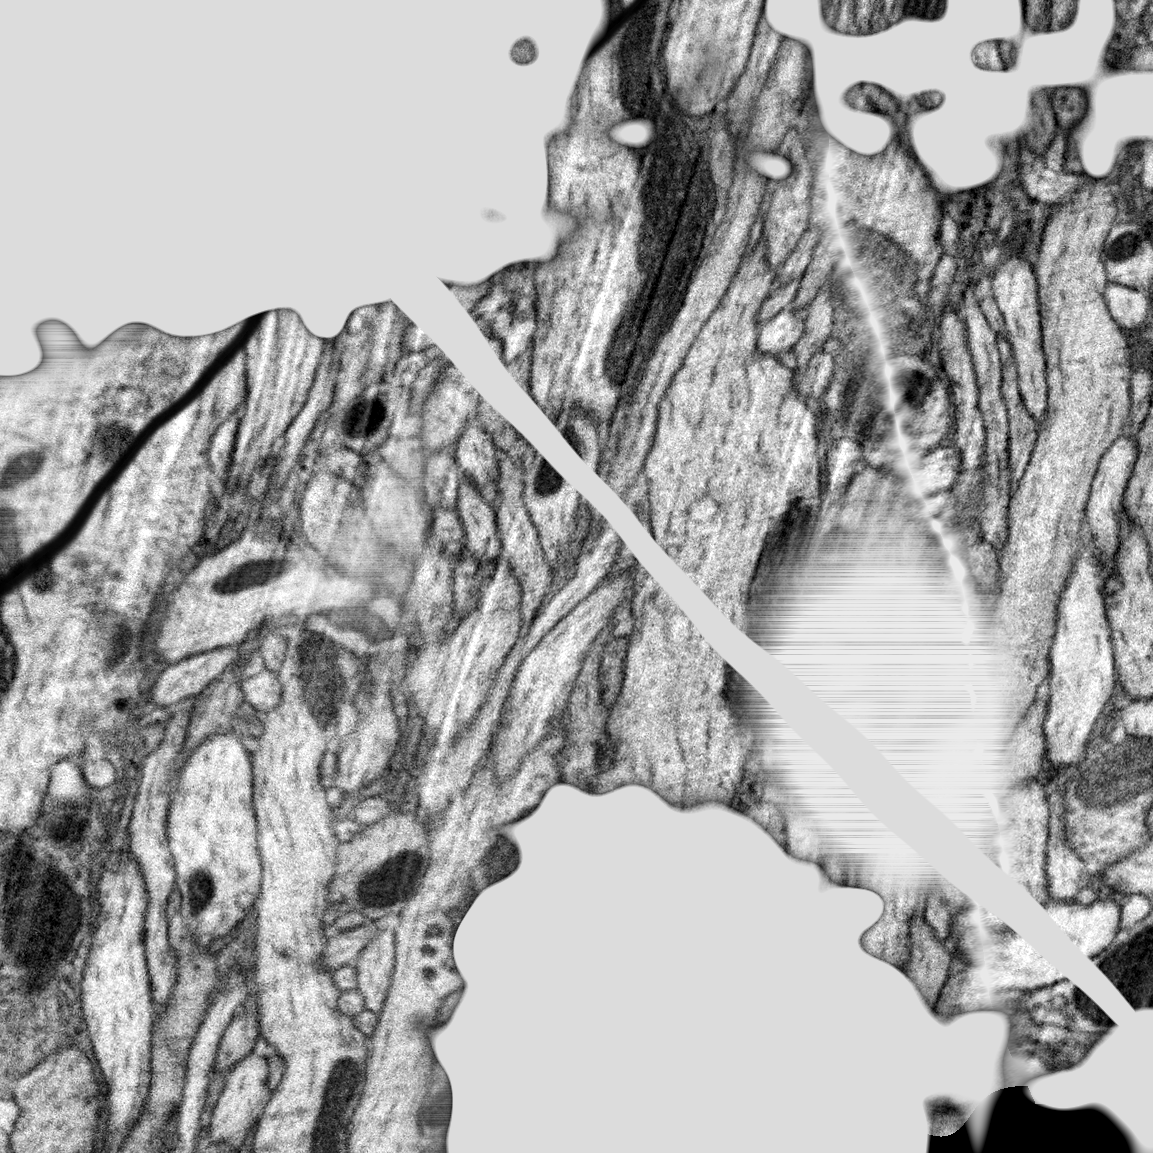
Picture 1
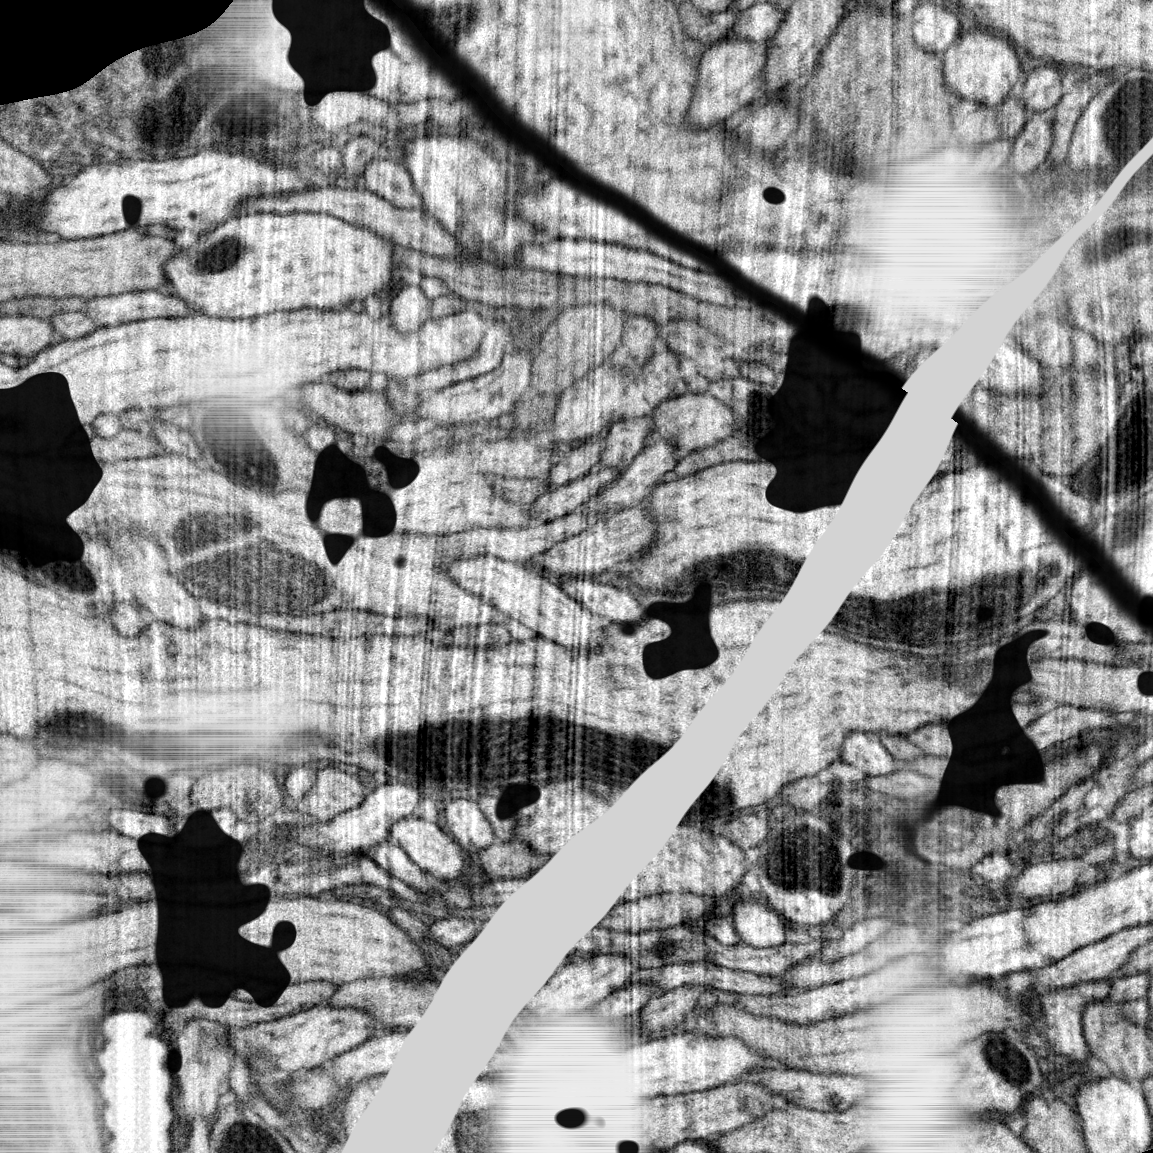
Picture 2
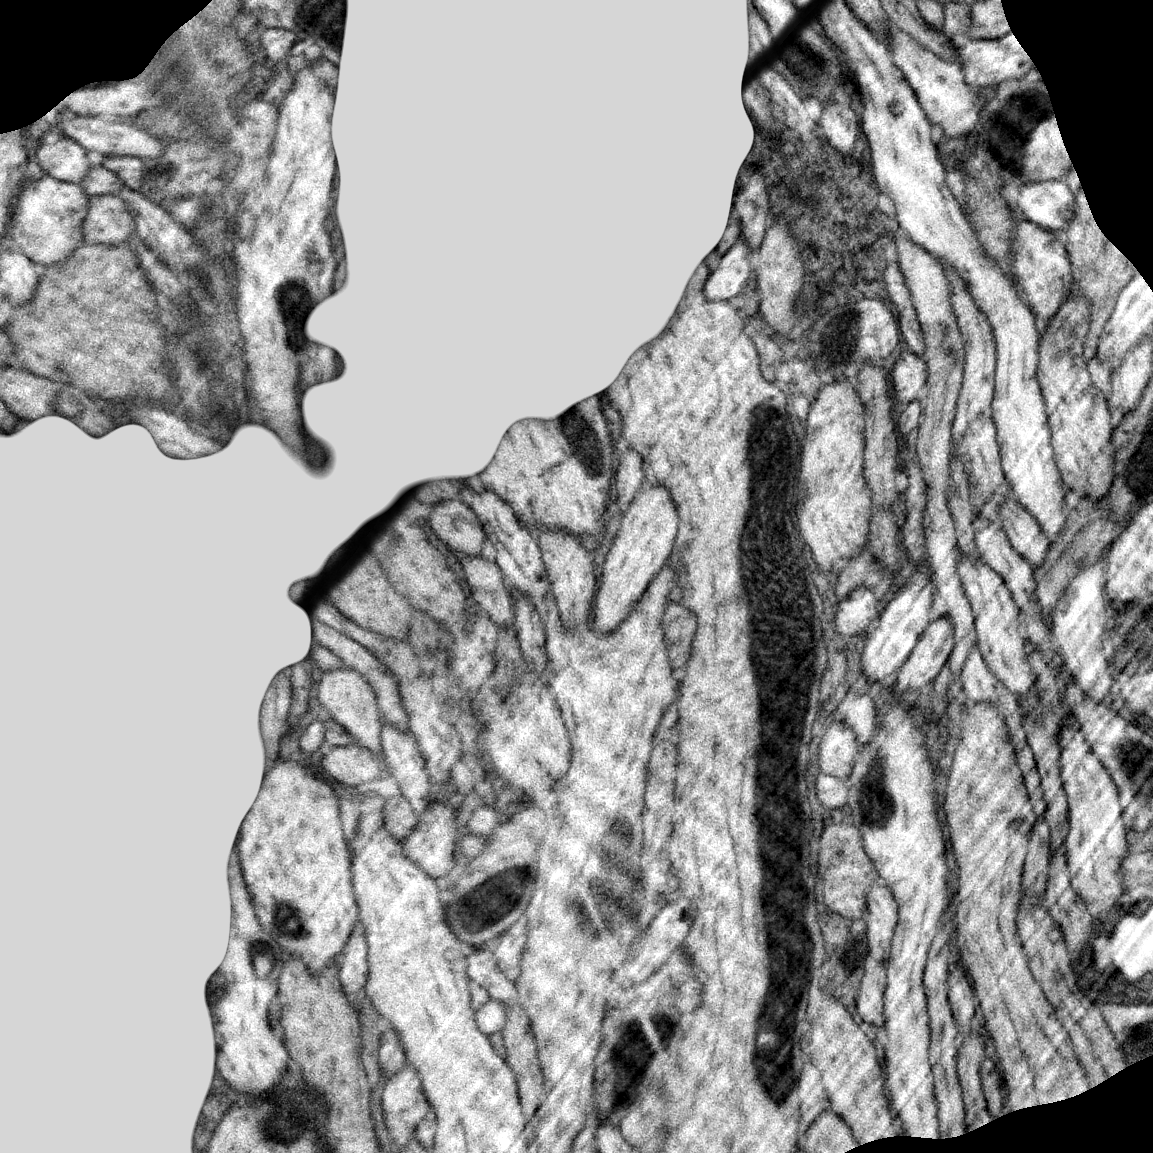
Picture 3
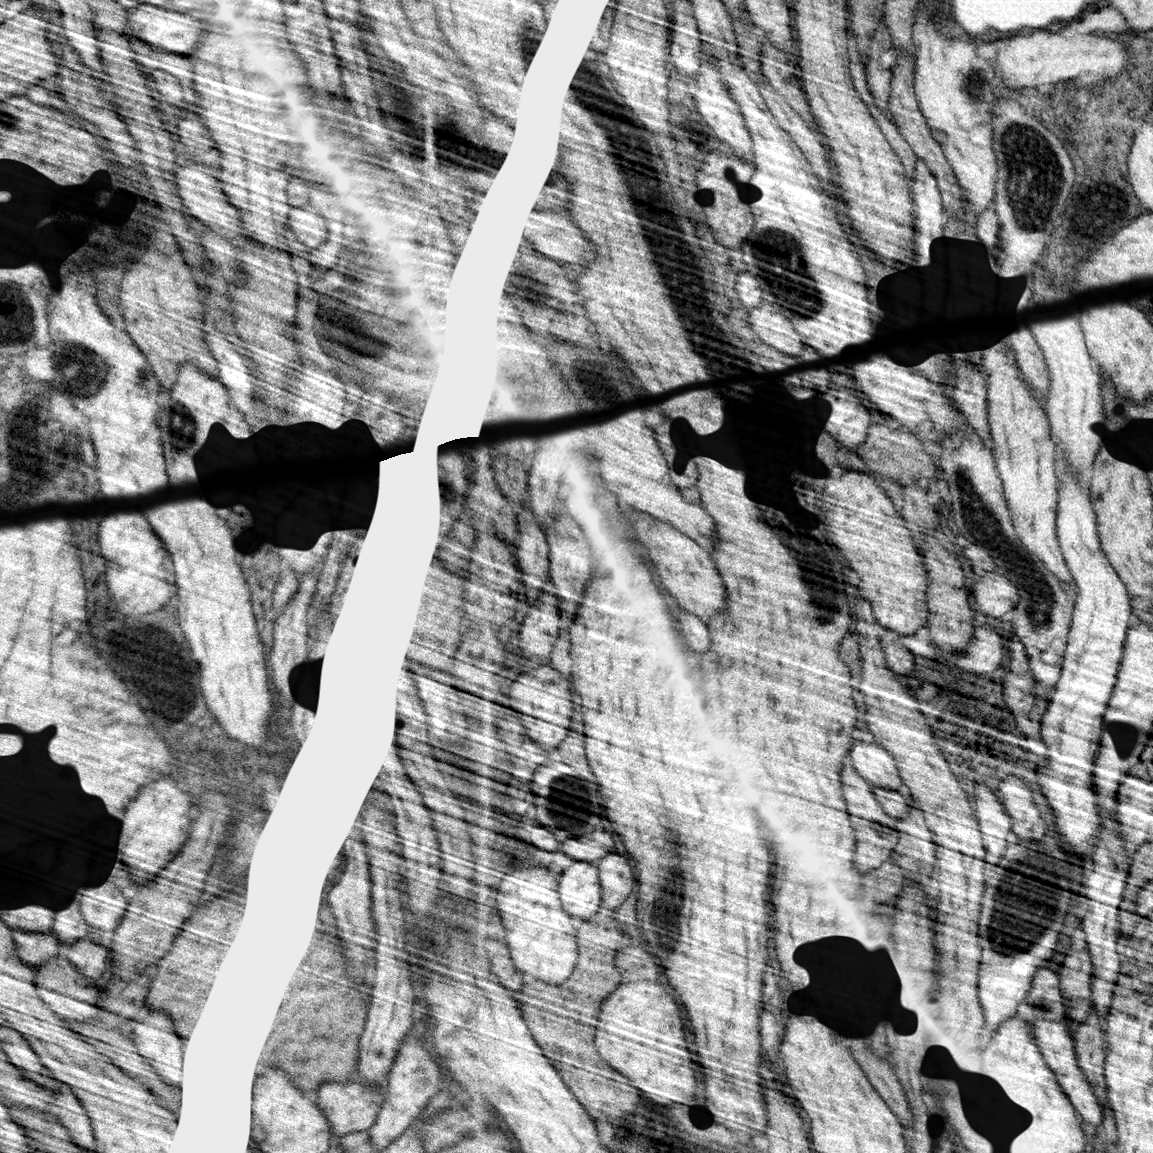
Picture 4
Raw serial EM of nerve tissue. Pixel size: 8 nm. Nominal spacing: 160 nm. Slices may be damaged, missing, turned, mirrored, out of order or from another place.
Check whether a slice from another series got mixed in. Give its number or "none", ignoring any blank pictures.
none

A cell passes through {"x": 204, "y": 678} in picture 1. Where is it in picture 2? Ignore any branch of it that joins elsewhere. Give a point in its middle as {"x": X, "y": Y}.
{"x": 392, "y": 181}

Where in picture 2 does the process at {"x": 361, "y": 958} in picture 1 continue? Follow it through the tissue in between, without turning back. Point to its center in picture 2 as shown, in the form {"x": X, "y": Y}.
{"x": 130, "y": 443}

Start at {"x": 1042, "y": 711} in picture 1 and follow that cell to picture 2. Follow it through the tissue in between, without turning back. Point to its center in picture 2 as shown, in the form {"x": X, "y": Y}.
{"x": 415, "y": 1003}

